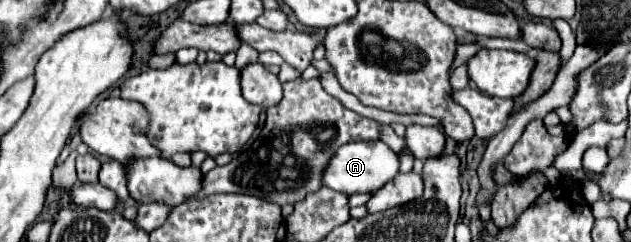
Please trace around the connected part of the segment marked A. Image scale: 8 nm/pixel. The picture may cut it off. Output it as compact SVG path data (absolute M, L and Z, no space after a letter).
M356 141L342 145L330 163L324 167L322 185L334 191L354 195L354 193L374 193L384 183L388 183L398 173L398 155L382 141Z

